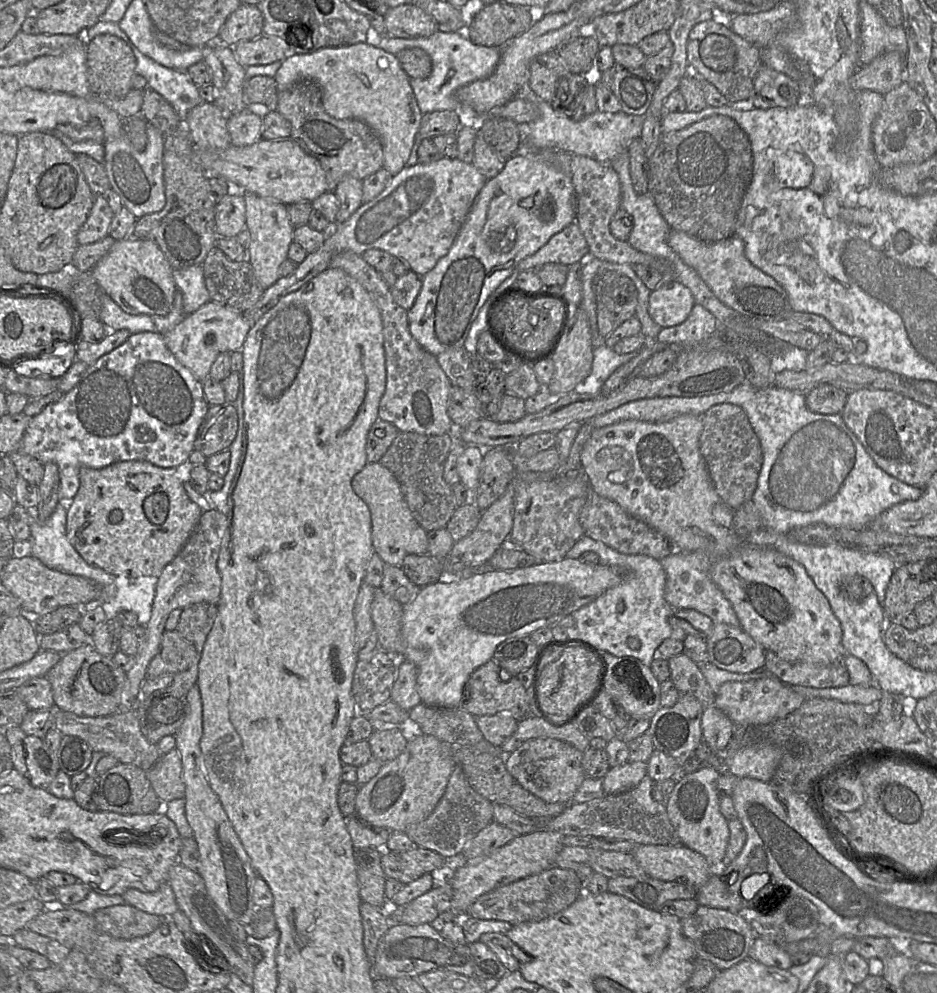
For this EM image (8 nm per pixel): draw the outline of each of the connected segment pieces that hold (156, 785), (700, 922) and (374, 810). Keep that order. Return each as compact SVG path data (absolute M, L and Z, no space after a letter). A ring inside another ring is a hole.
M177 749L161 755L146 771L157 797L164 803L185 797L181 757Z
M699 905L696 912L682 918L682 932L696 948L698 959L714 964L719 970L726 970L749 957L755 940L755 931L745 917L736 912Z
M416 733L397 758L383 763L377 775L359 787L355 814L366 824L391 832L404 832L409 825L425 820L445 793L456 764L453 747L432 735Z

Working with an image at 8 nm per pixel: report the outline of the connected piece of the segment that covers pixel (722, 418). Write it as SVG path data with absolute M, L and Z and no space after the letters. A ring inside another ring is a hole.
M731 403L718 404L703 414L700 451L714 488L726 505L735 510L752 499L762 468L763 453L760 440L740 406Z

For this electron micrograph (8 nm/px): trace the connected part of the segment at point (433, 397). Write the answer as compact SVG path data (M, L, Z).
M351 251L337 254L331 260L329 268L341 269L357 280L380 310L386 358L386 388L379 404L379 418L392 423L402 432L416 432L431 436L451 434L454 423L448 415L447 407L452 384L436 356L423 349L411 335L407 310L394 301L390 287L380 273L366 263L361 255Z

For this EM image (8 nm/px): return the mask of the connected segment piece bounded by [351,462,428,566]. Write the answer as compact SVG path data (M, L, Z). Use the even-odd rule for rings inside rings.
M367 462L364 468L353 477L351 486L355 494L367 504L371 512L372 545L375 553L386 565L400 566L404 557L410 554L428 555L427 532L413 518L401 492L400 485L390 470L379 462Z

